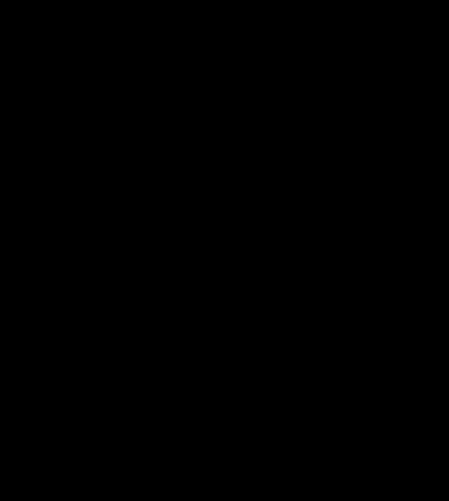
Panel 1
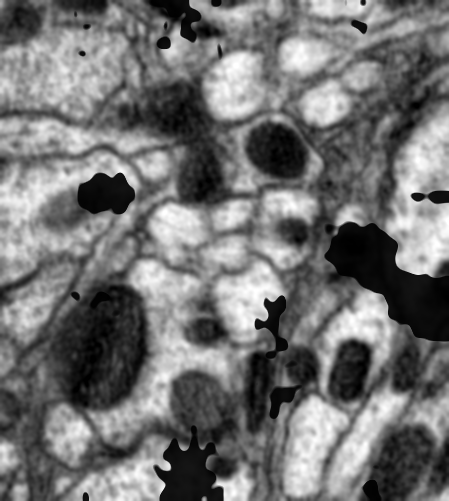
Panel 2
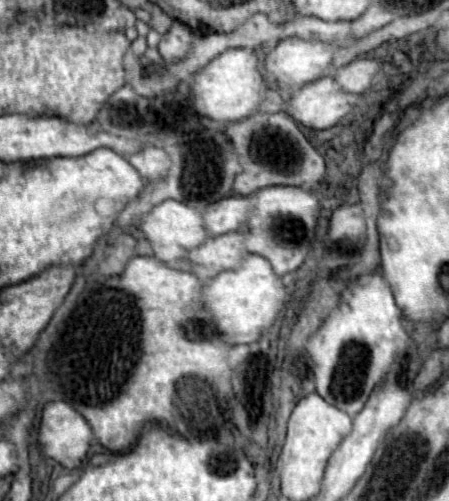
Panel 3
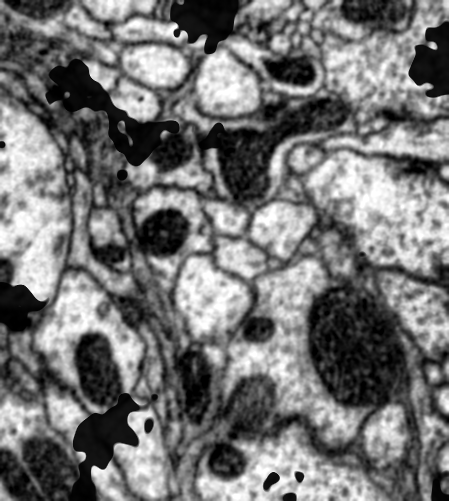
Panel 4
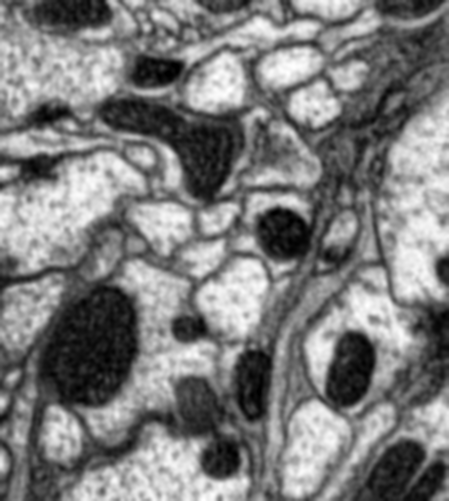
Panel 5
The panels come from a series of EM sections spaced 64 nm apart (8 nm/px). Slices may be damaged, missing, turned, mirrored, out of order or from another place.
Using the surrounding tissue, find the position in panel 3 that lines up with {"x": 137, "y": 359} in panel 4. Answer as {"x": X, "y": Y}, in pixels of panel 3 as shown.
{"x": 311, "y": 359}

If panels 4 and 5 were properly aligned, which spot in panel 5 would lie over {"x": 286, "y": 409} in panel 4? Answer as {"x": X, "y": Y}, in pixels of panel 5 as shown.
{"x": 162, "y": 409}

